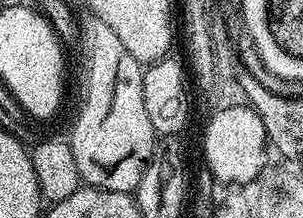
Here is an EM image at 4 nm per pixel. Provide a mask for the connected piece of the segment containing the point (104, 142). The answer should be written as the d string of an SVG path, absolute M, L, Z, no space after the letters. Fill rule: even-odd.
M92 17L81 26L82 37L87 37L87 50L91 53L91 63L87 66L87 99L75 118L69 141L73 148L73 160L77 160L79 177L88 187L109 192L131 194L139 185L143 170L151 160L157 145L157 135L153 124L149 124L149 112L145 112L143 95L144 67L121 44L117 32L109 28L101 19Z

